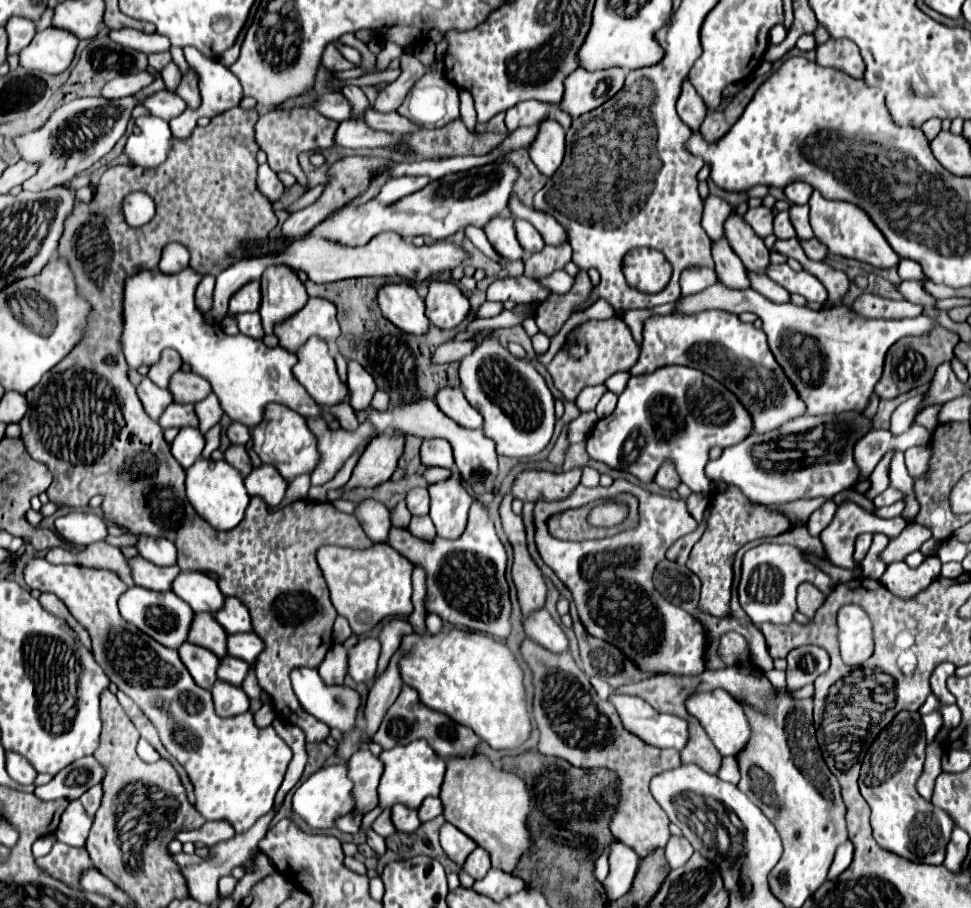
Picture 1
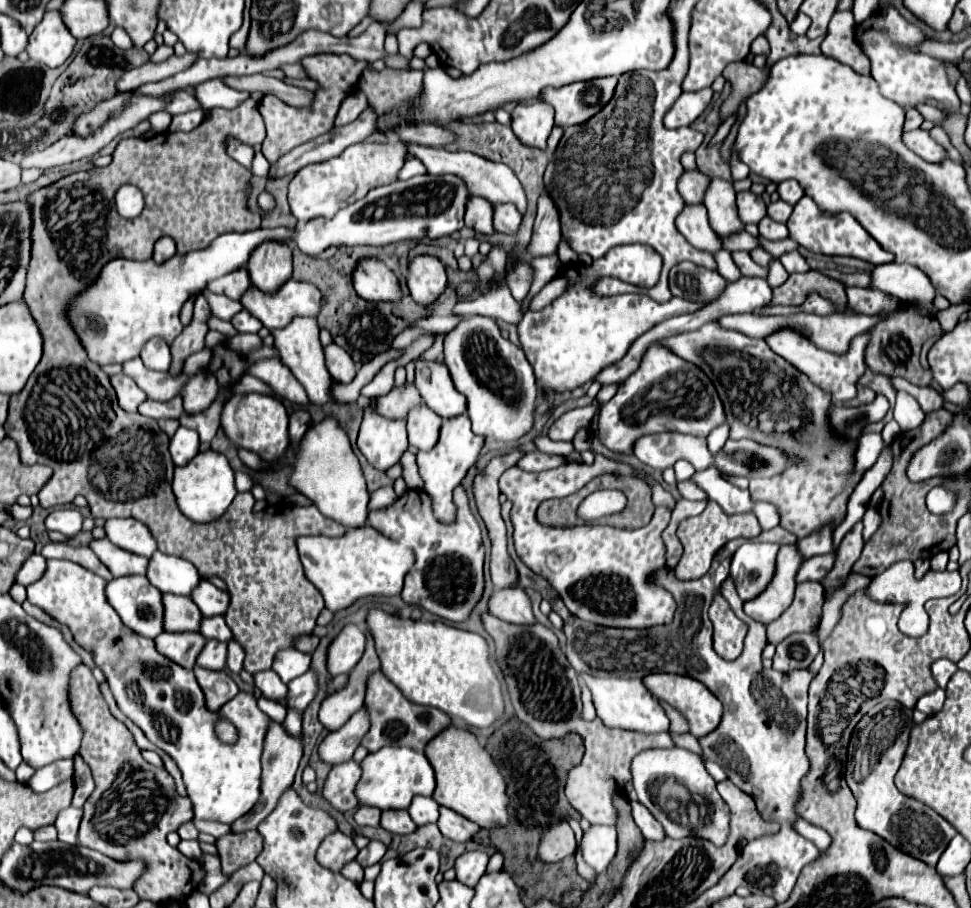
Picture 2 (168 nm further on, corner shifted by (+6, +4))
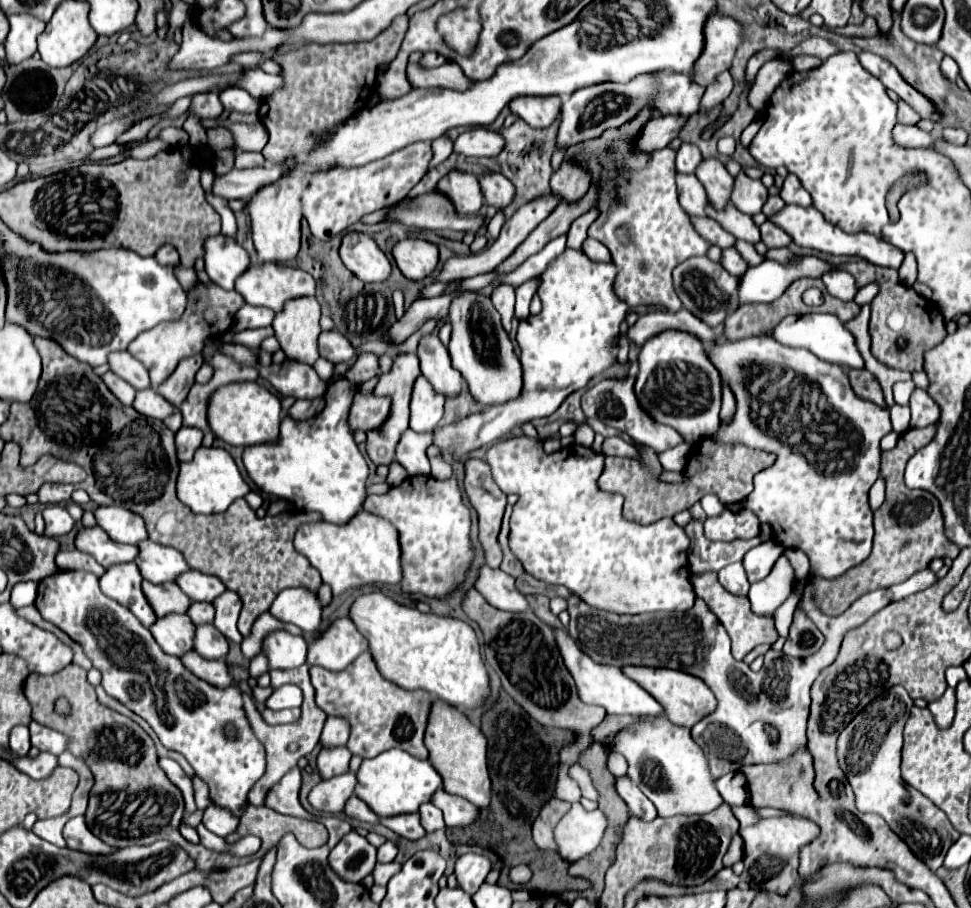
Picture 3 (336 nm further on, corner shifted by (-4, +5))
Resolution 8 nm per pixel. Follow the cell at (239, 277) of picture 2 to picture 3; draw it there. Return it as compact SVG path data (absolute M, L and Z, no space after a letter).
M216 235L206 239L204 263L210 279L222 289L230 291L234 289L236 279L246 273L250 257L236 241L228 241L224 235Z

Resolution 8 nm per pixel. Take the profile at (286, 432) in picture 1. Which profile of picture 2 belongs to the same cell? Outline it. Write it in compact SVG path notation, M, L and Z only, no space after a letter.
M234 394L230 402L224 404L220 414L220 426L226 434L226 438L236 444L238 448L246 448L252 452L258 452L264 458L264 444L272 444L276 448L276 458L284 454L288 448L290 436L288 436L288 412L282 406L282 402L274 396L266 394Z

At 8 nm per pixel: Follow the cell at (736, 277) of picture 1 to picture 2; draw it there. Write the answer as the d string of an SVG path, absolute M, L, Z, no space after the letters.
M686 204L682 214L678 214L676 226L692 246L700 250L708 250L712 254L720 250L718 236L708 224L708 214L706 214L704 204L698 204L698 206Z

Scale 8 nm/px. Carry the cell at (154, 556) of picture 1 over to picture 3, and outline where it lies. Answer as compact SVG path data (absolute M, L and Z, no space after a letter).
M98 507L94 511L98 527L102 527L112 541L138 545L148 539L148 531L144 519L132 511L124 511L122 507Z

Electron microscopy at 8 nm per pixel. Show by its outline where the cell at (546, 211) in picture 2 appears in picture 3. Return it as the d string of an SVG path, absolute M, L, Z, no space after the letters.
M564 161L560 169L552 175L550 187L554 195L560 195L562 201L578 203L588 193L590 185L584 169L576 169L576 165L568 165L568 161Z

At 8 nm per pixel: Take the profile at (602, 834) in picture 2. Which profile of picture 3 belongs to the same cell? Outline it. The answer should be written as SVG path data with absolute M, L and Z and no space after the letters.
M574 803L554 829L560 857L572 863L594 853L602 845L606 827L608 819L600 809L586 811L580 803Z

